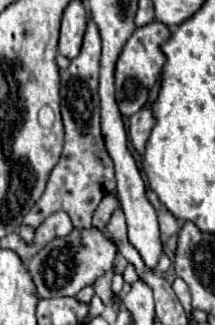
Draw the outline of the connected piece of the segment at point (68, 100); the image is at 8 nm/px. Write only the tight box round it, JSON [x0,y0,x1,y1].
[21,18,115,230]

